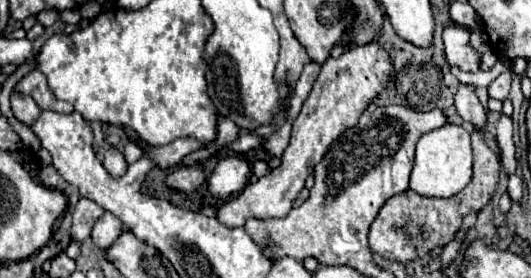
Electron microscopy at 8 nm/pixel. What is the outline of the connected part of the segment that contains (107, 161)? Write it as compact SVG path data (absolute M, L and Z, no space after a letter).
M112 147L112 149L106 153L106 157L104 157L104 167L106 167L106 171L108 171L112 177L122 177L122 175L126 175L128 163L126 163L122 151L116 149L116 147Z

